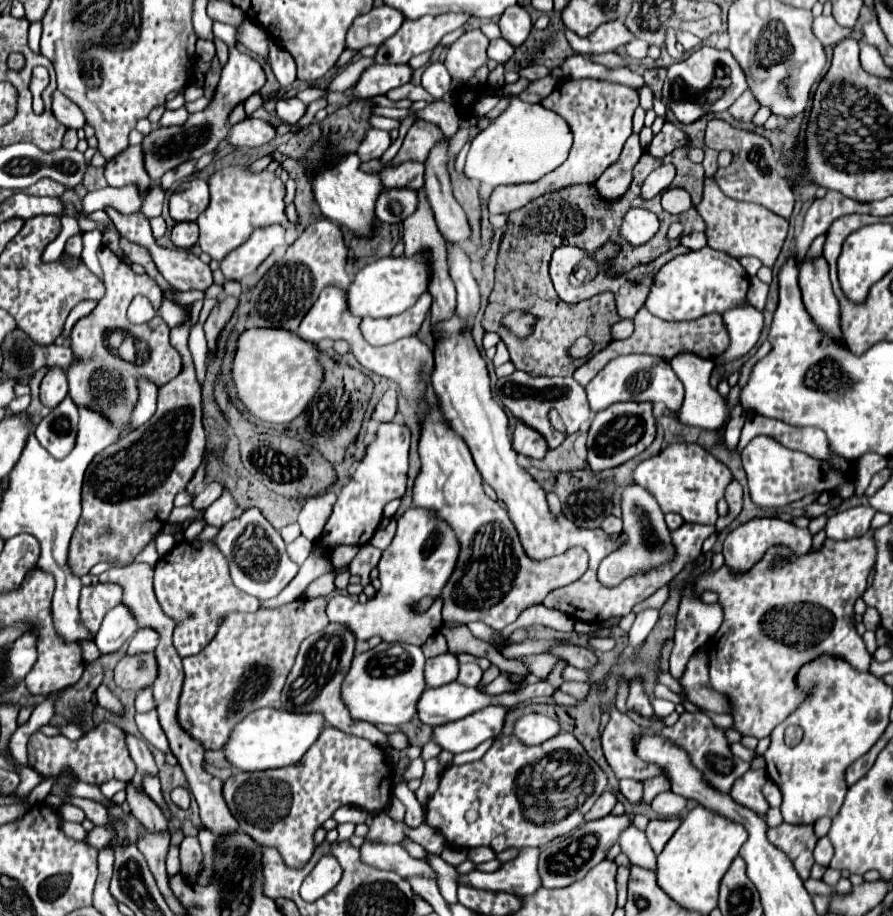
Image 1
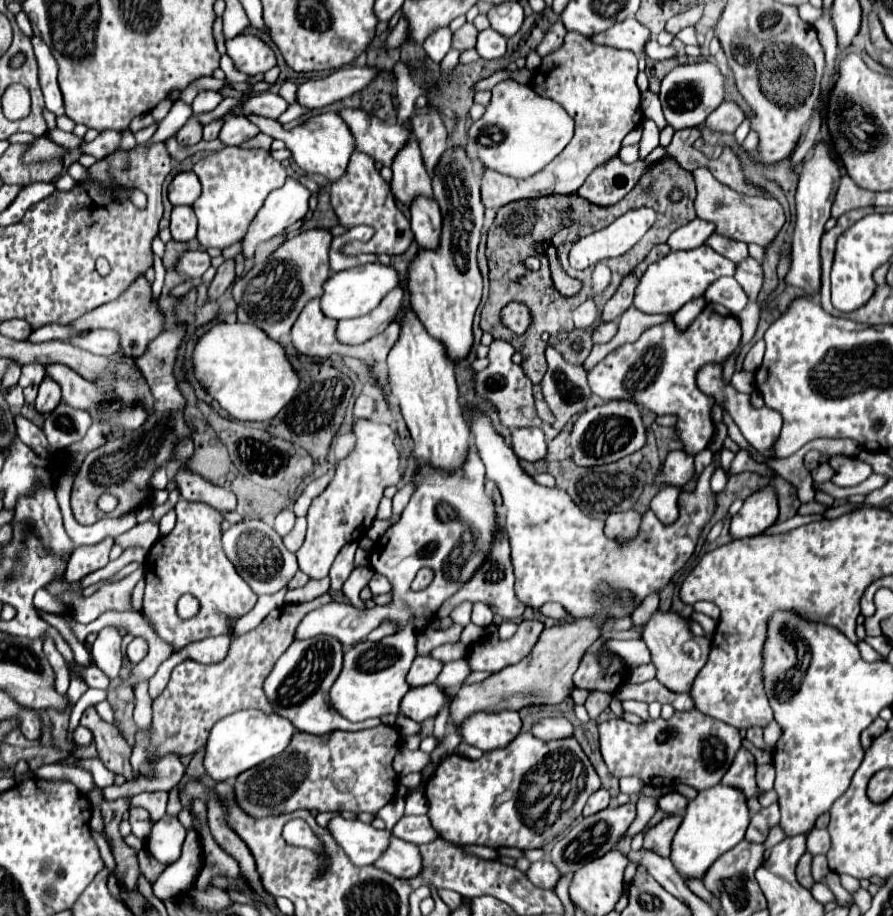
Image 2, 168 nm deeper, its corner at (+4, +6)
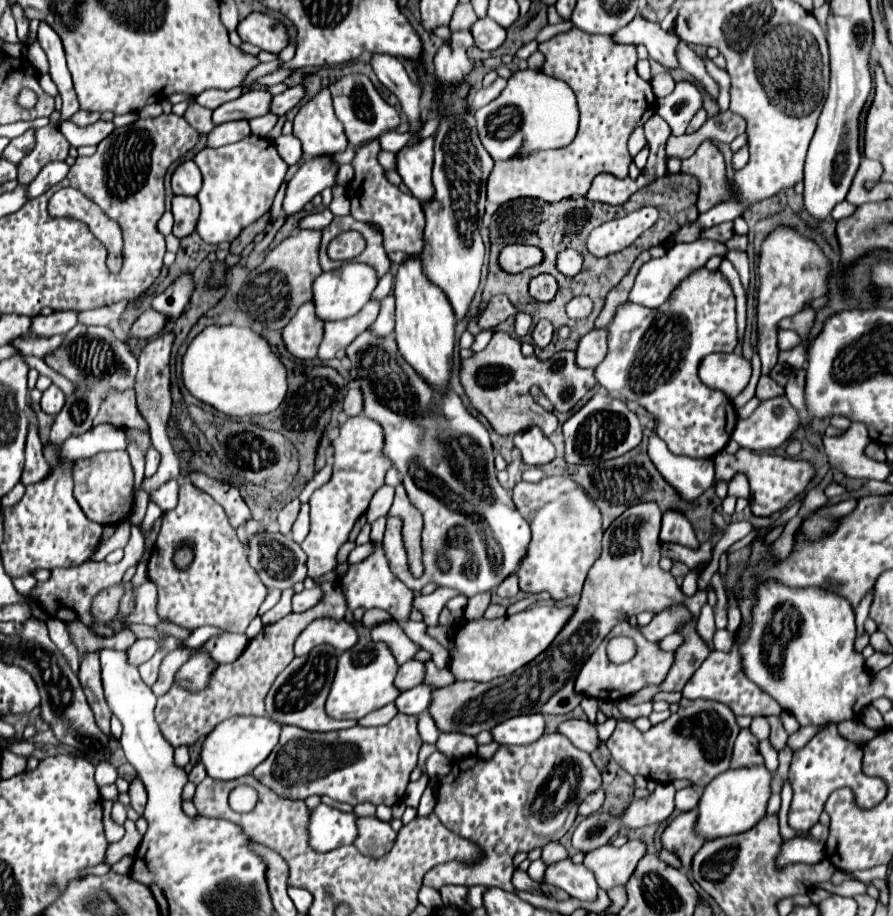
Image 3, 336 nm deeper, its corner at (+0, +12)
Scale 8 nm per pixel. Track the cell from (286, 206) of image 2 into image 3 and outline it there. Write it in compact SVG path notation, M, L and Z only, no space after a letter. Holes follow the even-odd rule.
M332 156L306 158L306 162L298 168L294 178L288 184L284 198L284 214L300 212L316 194L324 188L336 186L338 164L332 162Z

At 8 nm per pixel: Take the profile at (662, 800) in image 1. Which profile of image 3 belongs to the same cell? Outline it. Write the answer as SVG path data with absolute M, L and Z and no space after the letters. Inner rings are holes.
M688 786L688 788L682 788L676 792L676 808L680 812L688 812L688 810L694 810L696 804L700 802L700 788L694 788L694 786Z

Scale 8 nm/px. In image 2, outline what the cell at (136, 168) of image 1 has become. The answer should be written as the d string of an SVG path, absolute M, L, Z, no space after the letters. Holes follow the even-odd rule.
M106 130L104 134L98 134L96 140L84 142L80 146L80 150L86 152L86 154L92 154L96 160L102 160L108 154L114 154L116 150L120 150L120 142L122 142L122 134L120 132Z

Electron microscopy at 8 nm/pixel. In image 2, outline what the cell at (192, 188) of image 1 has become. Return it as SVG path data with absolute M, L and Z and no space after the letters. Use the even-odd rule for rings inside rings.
M180 172L168 186L168 200L172 206L192 206L200 196L200 180L194 172Z

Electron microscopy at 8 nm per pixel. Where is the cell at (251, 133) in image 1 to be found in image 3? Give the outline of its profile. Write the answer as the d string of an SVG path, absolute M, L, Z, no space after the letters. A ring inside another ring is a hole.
M236 120L236 122L224 122L220 126L216 126L210 134L208 134L208 146L210 148L220 148L232 142L238 142L242 138L246 138L250 134L250 126L246 120Z

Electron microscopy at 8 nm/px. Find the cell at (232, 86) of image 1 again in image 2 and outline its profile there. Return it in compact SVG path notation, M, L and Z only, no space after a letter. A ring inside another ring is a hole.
M246 34L226 40L226 54L232 58L236 70L246 76L264 74L276 66L272 48L262 40Z

